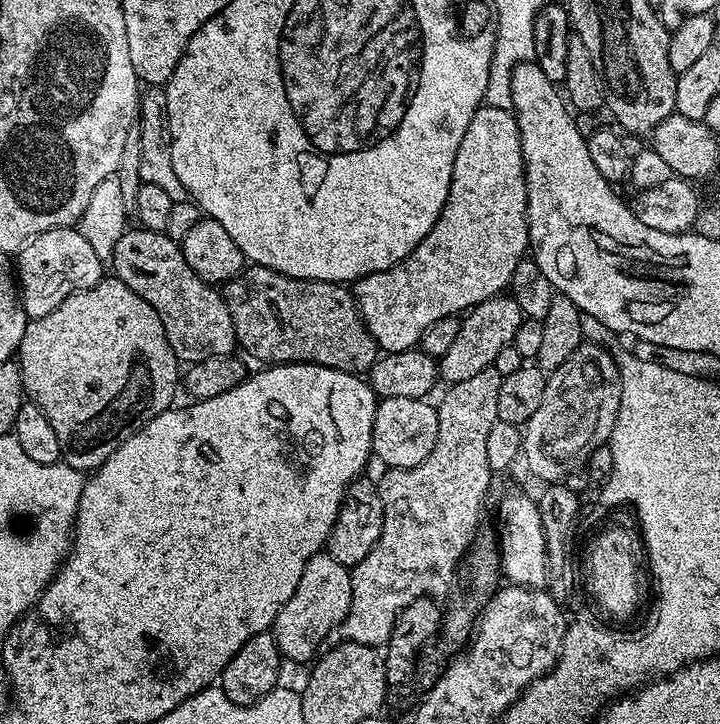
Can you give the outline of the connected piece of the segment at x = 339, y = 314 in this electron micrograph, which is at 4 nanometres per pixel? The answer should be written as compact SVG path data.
M259 266L245 267L240 275L223 285L222 295L234 322L237 345L245 348L256 360L265 365L317 364L343 372L366 374L376 365L376 340L365 326L356 308L356 298L347 292L344 284L331 284L329 280L299 280L281 272Z

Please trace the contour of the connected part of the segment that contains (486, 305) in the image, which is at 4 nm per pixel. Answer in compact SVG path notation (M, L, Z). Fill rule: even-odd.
M501 294L492 296L486 302L477 304L461 319L460 329L454 338L454 343L450 345L450 350L446 350L446 354L439 357L438 360L438 376L441 381L445 380L445 385L451 386L458 382L466 382L466 378L474 378L474 374L480 373L482 370L492 367L494 358L498 358L498 350L502 350L512 342L514 334L518 334L518 326L525 320L522 310L518 306L518 302L512 300L511 295Z

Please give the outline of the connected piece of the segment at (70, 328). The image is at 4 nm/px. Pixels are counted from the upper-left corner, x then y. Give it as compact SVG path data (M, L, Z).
M101 278L93 288L70 294L46 318L29 320L18 349L24 395L46 414L58 438L63 463L87 473L100 467L143 424L173 407L178 392L178 361L154 306L115 278Z

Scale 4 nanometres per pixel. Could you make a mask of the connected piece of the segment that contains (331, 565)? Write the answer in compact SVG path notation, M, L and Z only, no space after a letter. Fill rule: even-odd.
M324 550L314 558L310 558L310 562L306 562L306 570L302 570L298 590L294 590L290 602L286 602L282 610L278 610L276 621L272 623L270 629L281 657L285 661L308 659L311 661L321 651L320 643L328 635L331 637L336 627L346 619L351 601L352 573L350 569L342 566L342 562L334 562L334 558L330 558Z

